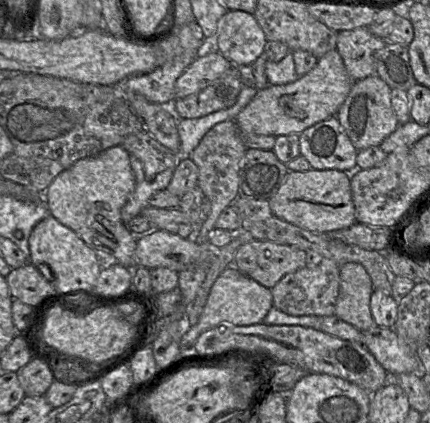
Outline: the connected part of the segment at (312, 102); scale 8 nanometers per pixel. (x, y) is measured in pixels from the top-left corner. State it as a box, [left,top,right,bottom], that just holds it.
[237,49,353,135]

